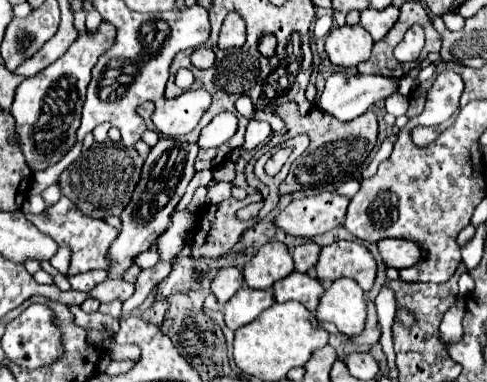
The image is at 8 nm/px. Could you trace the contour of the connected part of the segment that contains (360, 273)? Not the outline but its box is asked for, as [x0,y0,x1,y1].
[315,240,375,292]

